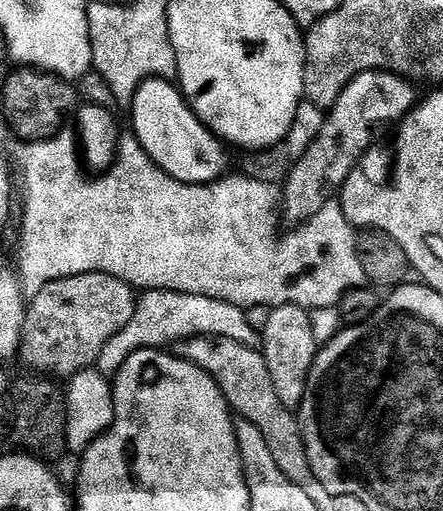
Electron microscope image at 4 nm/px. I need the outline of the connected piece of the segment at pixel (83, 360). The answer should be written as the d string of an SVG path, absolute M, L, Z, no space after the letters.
M85 273L56 279L29 298L18 357L35 374L69 379L97 362L104 343L128 327L137 306L134 286L112 275Z

